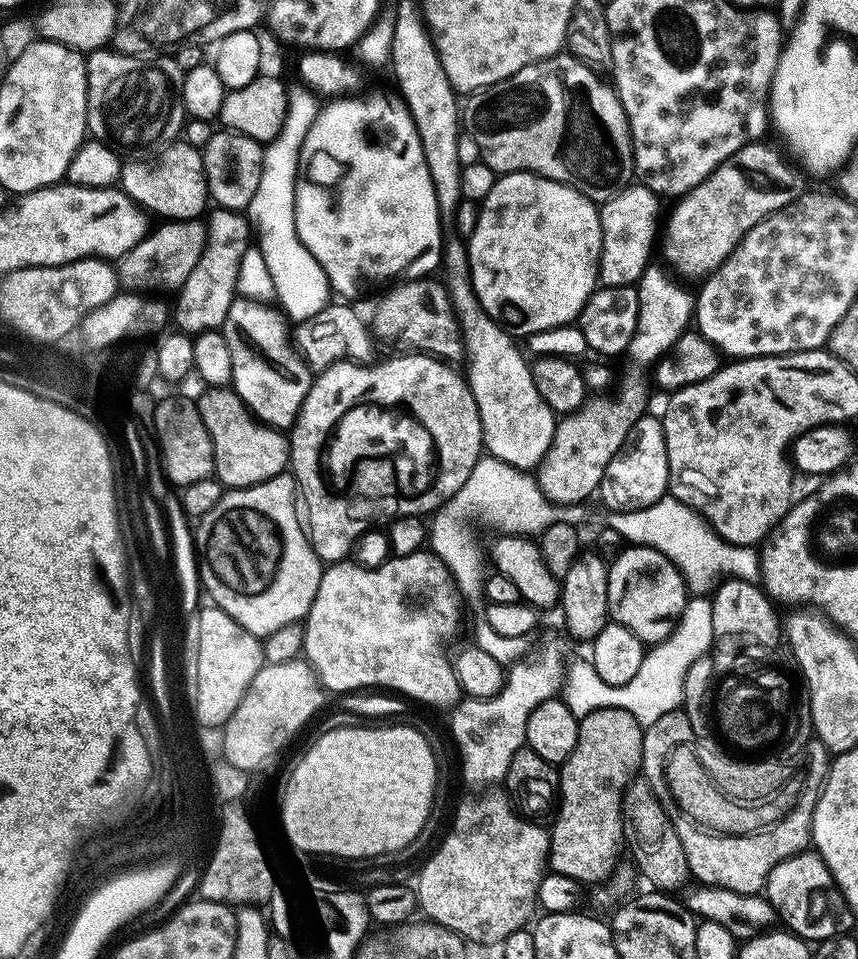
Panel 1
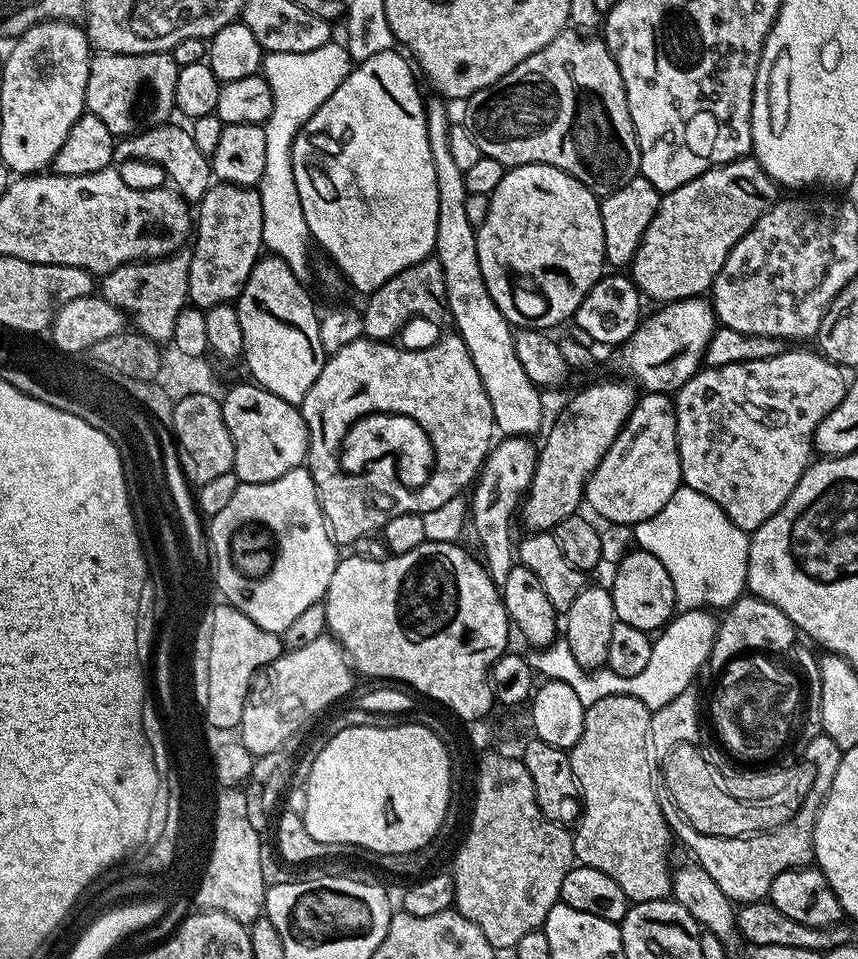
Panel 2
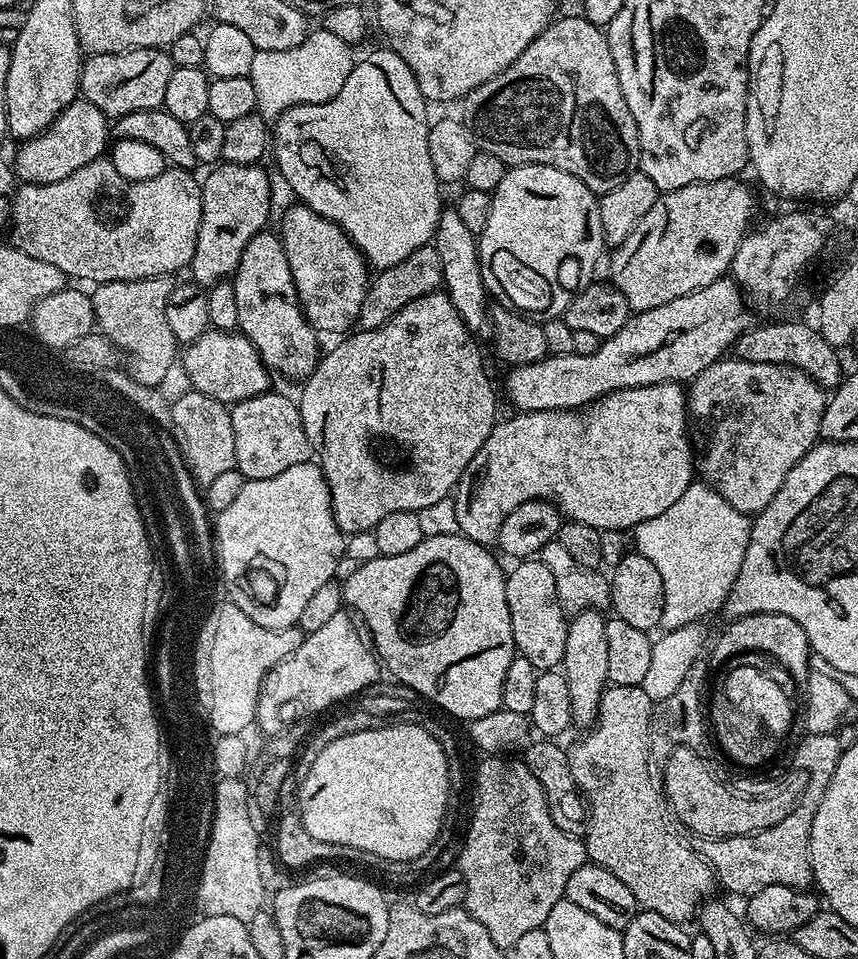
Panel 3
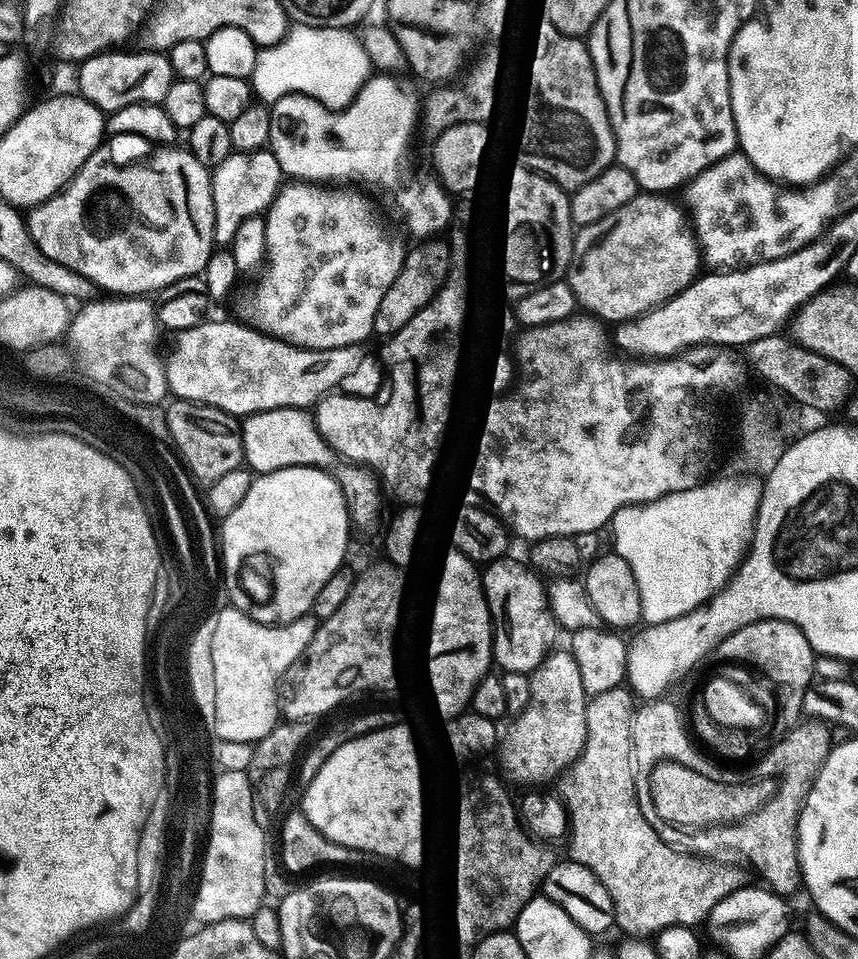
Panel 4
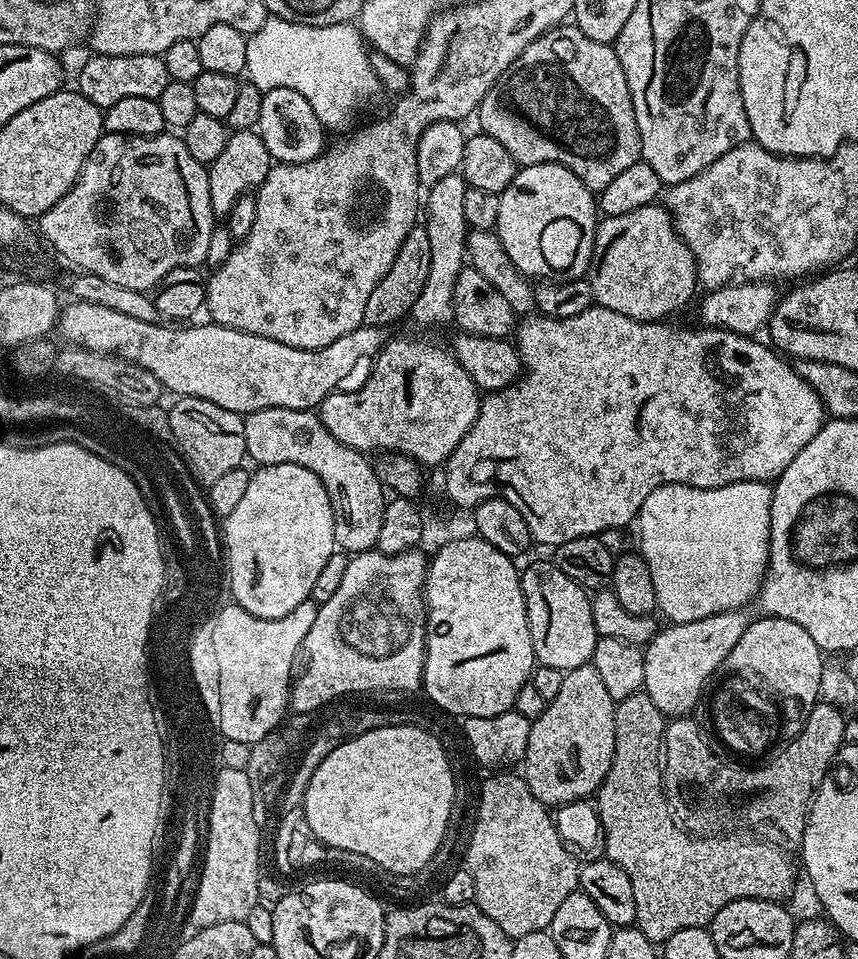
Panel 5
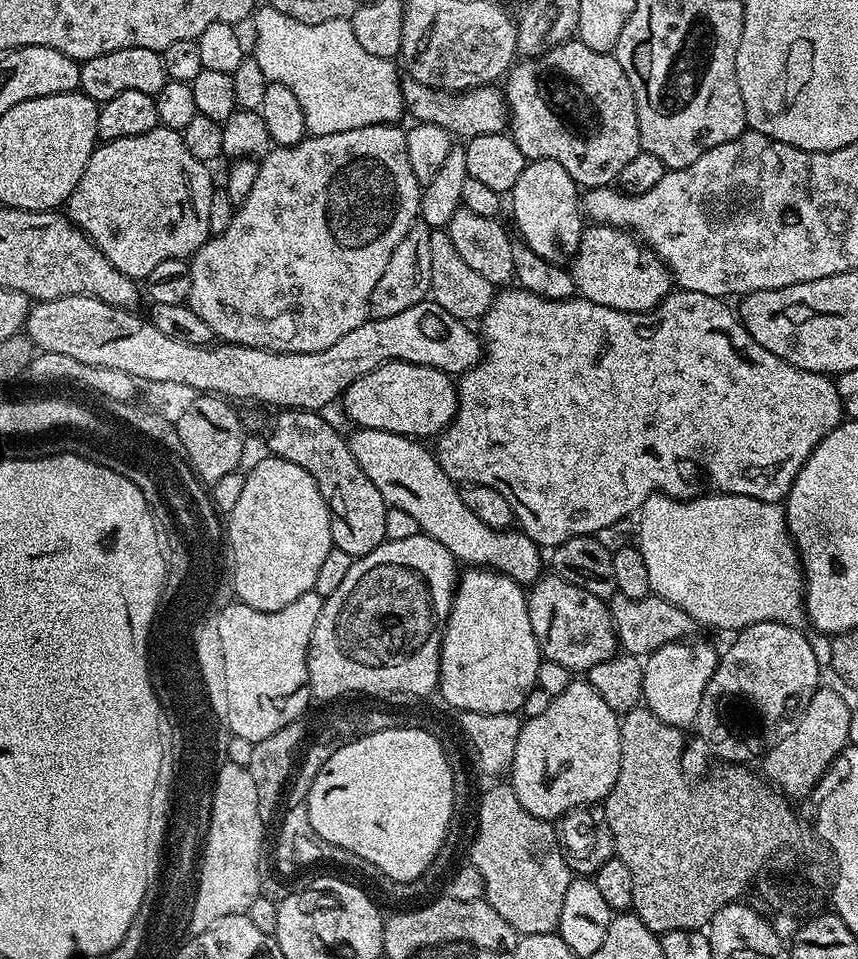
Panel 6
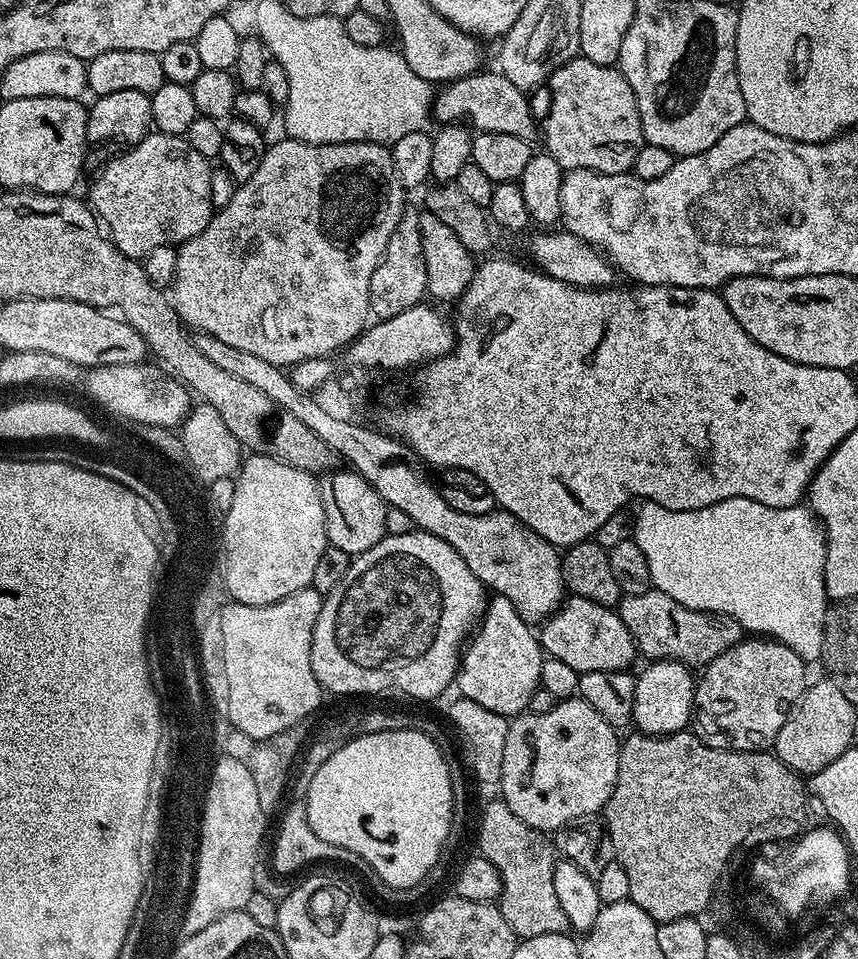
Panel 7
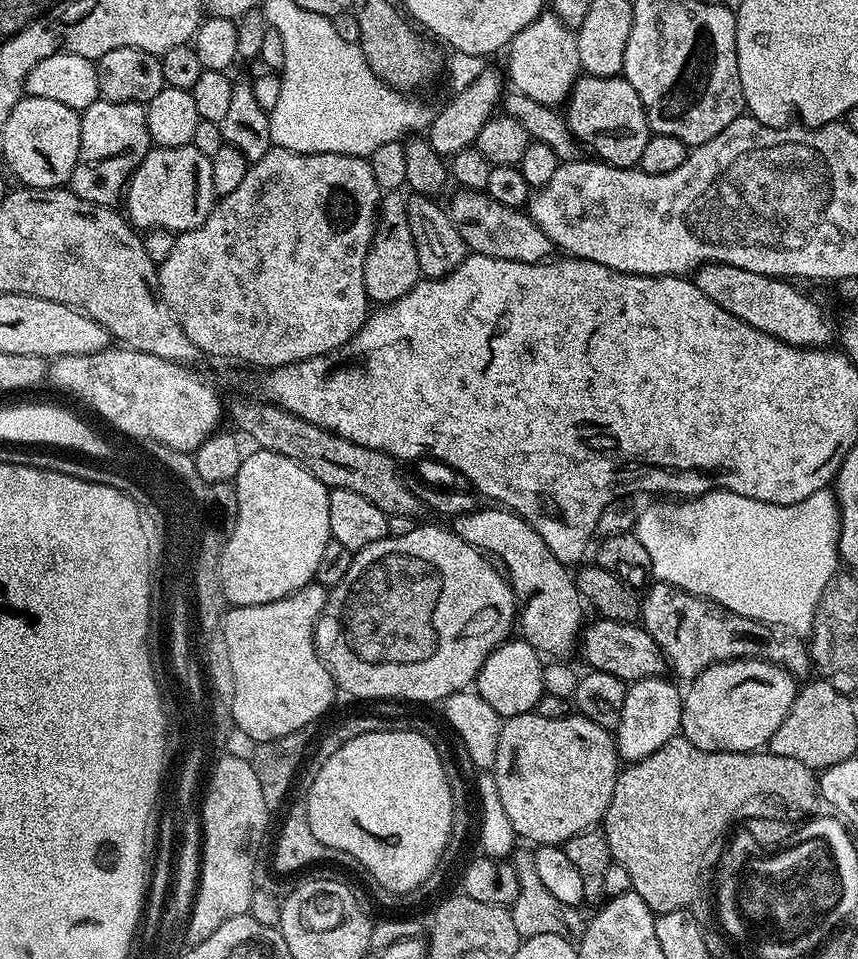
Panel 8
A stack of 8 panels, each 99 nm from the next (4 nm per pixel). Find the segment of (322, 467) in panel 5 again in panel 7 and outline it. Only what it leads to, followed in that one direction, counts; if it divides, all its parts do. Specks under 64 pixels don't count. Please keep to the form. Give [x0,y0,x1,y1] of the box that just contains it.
[319,470,388,558]

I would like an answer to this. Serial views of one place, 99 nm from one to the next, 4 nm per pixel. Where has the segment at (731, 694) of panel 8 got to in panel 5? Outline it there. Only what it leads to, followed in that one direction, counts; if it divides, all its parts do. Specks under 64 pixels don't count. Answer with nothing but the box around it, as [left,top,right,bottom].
[725,616,824,708]

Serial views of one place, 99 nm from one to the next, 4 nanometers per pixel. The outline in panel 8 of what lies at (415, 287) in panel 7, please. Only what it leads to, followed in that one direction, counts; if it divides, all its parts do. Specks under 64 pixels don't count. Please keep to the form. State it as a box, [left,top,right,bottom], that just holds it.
[364,190,422,306]

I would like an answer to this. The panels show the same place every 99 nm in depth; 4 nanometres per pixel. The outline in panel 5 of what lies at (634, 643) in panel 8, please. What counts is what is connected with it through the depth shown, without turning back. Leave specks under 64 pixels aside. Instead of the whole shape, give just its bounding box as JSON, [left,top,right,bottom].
[520,559,599,673]

